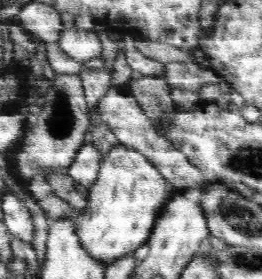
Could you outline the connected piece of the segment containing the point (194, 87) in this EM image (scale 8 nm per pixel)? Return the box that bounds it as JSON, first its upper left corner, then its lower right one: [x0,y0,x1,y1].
[165,62,222,92]

